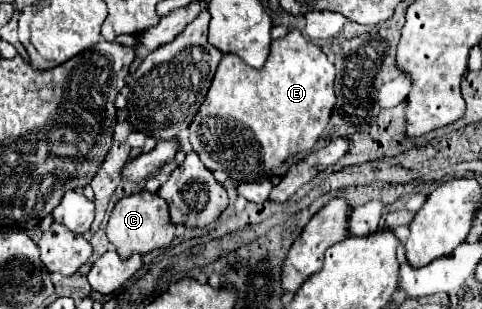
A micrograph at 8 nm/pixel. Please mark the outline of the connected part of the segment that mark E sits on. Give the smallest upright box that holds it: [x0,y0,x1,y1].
[188,30,336,182]

